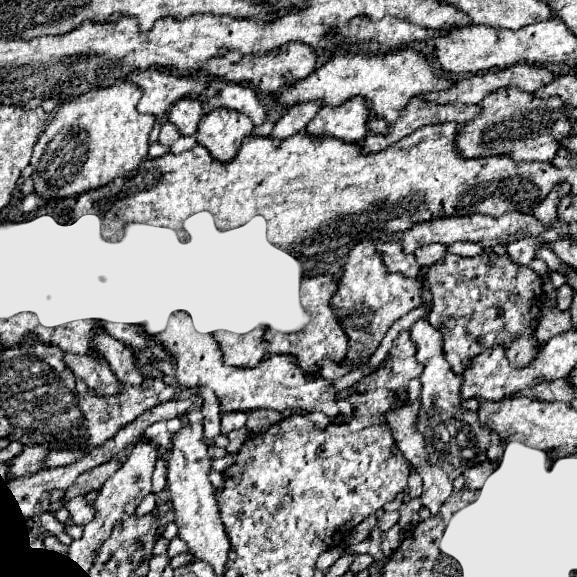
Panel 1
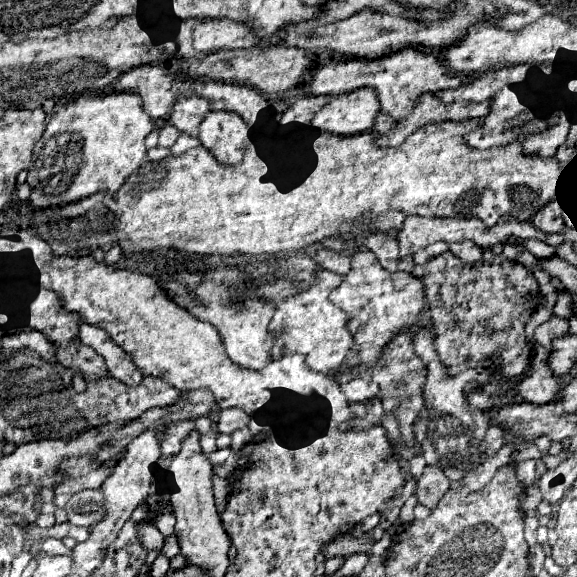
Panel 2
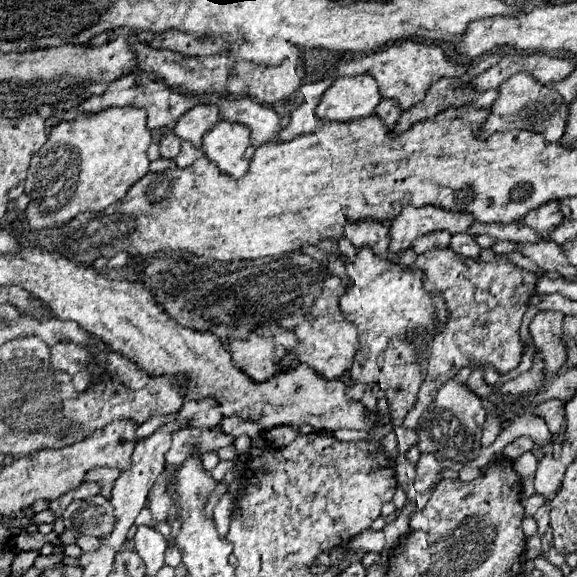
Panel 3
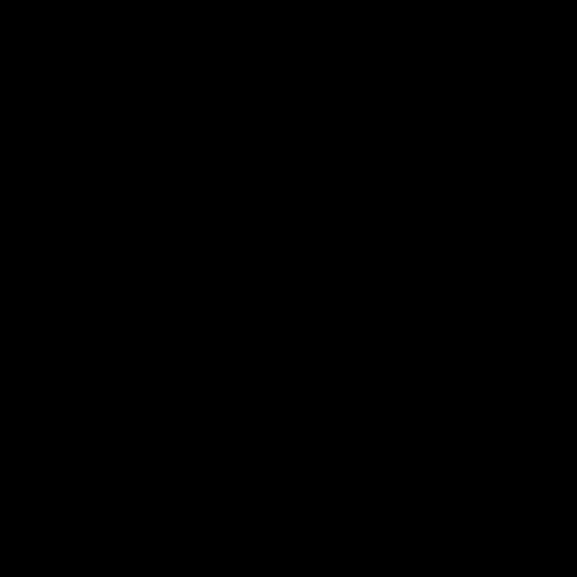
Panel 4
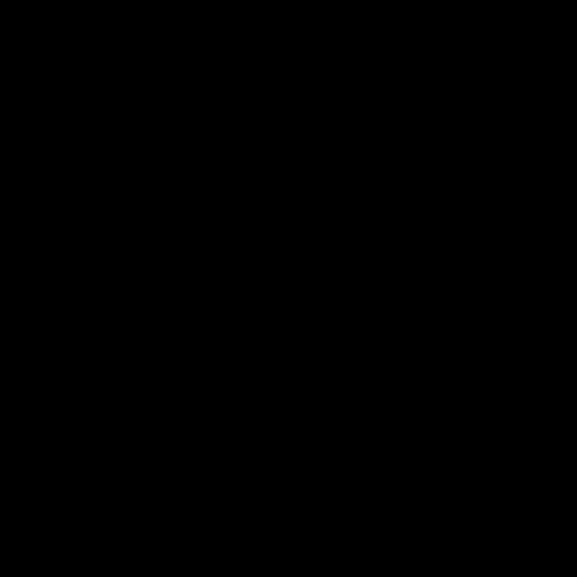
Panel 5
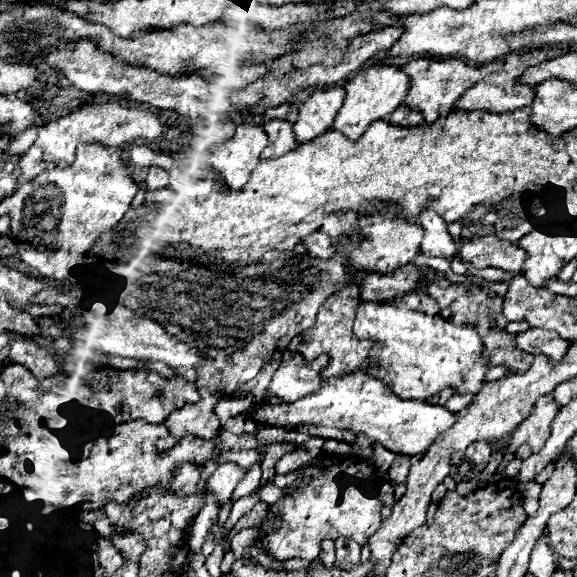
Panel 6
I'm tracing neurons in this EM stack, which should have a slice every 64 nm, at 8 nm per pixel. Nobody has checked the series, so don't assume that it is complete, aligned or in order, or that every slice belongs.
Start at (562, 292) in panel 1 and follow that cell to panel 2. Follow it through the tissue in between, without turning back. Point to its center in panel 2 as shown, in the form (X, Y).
(563, 308)

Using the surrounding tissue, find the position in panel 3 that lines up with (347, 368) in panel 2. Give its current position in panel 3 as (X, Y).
(349, 376)

